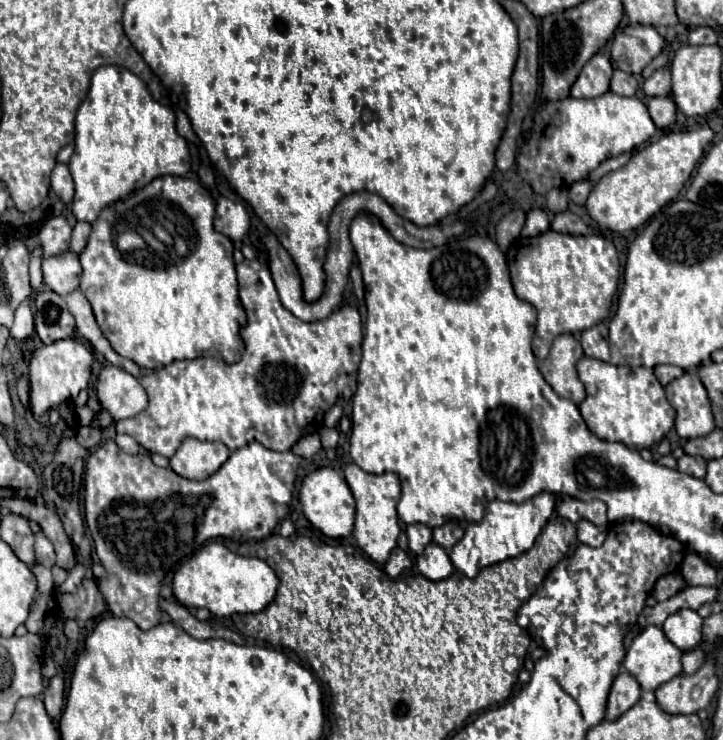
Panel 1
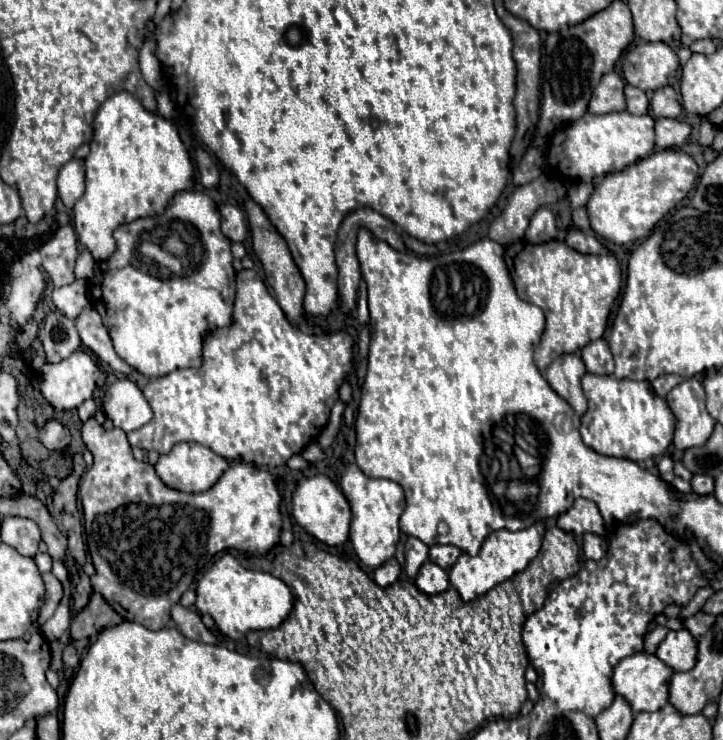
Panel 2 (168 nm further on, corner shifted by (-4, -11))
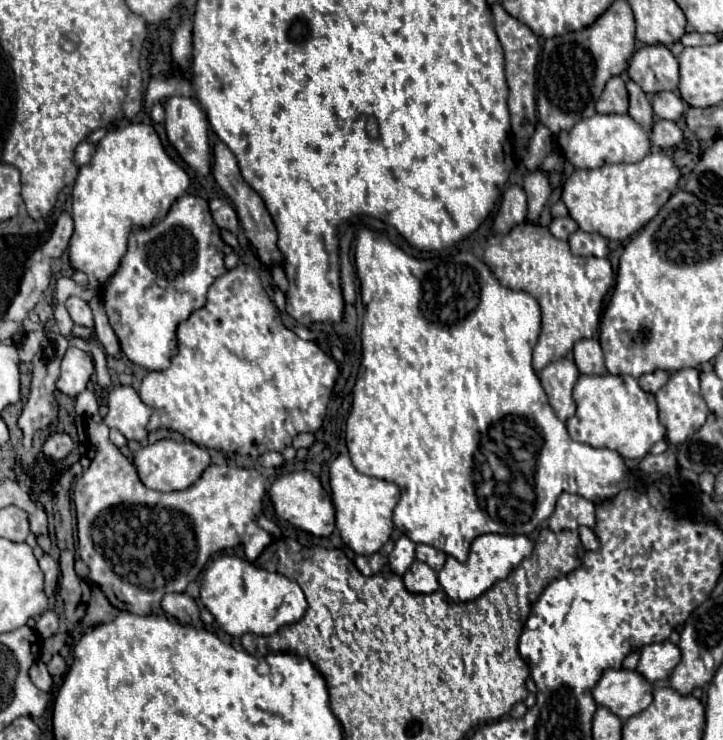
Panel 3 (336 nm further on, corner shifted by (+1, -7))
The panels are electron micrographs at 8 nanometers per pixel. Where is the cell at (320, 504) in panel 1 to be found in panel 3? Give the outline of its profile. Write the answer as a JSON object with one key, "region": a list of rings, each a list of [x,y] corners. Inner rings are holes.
{"region":[[[307,470],[291,472],[279,476],[271,488],[269,496],[275,508],[275,514],[299,530],[305,530],[313,536],[329,536],[335,530],[335,508],[331,508],[331,498],[323,490],[321,482]]]}

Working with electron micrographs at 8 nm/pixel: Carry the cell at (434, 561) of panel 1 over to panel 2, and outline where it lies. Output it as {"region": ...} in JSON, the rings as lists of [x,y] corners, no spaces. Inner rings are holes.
{"region":[[[426,562],[426,564],[422,564],[422,568],[416,576],[416,586],[424,594],[440,594],[450,588],[450,580],[448,580],[446,570],[442,570],[434,562]]]}

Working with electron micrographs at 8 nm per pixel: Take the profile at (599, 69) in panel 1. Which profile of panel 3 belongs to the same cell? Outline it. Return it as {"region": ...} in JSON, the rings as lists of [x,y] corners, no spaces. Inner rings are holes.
{"region":[[[615,76],[607,82],[603,96],[597,102],[599,114],[627,114],[629,110],[629,94],[621,76]]]}

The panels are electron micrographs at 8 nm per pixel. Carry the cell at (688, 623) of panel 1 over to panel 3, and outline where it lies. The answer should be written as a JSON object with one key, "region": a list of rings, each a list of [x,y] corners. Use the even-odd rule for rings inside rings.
{"region":[[[669,640],[649,644],[641,650],[639,664],[635,670],[651,684],[659,682],[659,680],[667,680],[671,676],[673,668],[679,664],[679,656],[681,656],[679,648],[675,644],[671,644]]]}

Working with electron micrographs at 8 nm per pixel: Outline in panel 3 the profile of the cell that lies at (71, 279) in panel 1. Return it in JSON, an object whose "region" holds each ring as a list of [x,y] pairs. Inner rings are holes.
{"region":[[[75,296],[69,298],[67,300],[67,310],[69,310],[75,324],[85,326],[85,328],[93,328],[93,314],[91,314],[91,308],[85,300],[75,298]]]}

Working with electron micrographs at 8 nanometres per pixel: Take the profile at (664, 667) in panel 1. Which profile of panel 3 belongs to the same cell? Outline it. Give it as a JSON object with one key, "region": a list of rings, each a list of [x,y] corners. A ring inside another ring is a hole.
{"region":[[[607,670],[593,688],[597,706],[609,708],[621,720],[643,712],[651,702],[653,684],[635,670]]]}

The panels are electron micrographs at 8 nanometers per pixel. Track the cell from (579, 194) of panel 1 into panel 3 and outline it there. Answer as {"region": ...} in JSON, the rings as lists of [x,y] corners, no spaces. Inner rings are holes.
{"region":[[[565,216],[565,218],[555,218],[555,220],[551,222],[549,228],[551,228],[551,234],[553,234],[555,238],[559,238],[559,240],[567,240],[569,234],[573,234],[573,232],[577,230],[577,224],[573,222],[573,218]]]}

